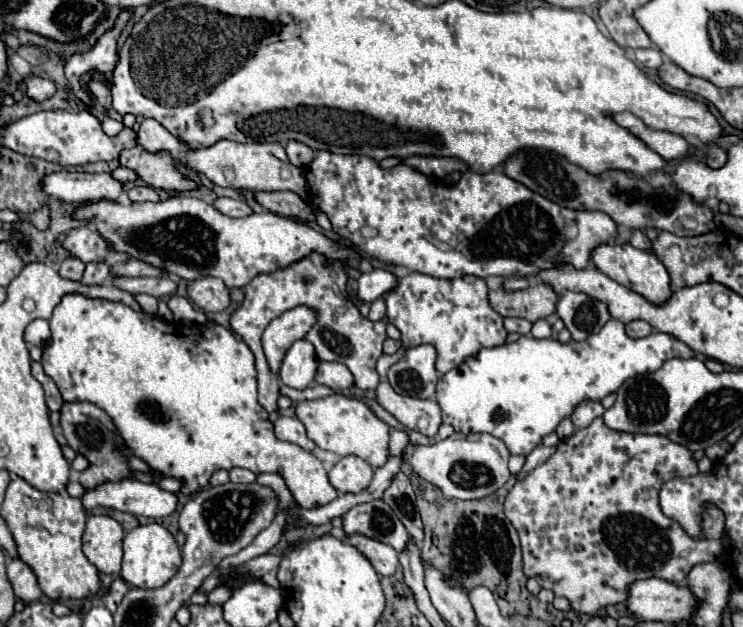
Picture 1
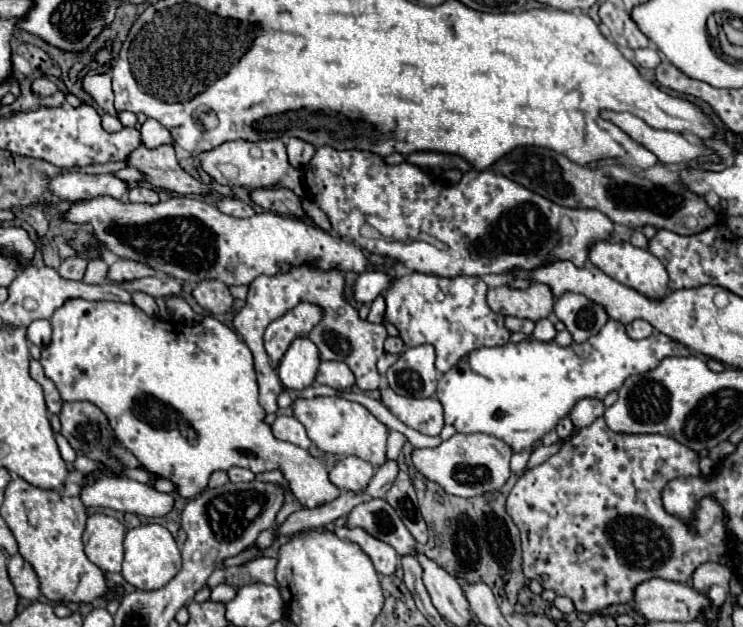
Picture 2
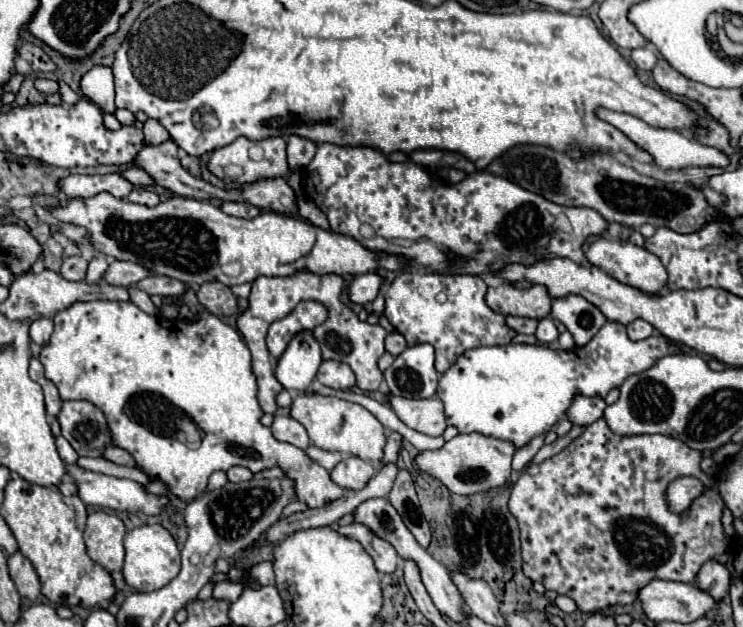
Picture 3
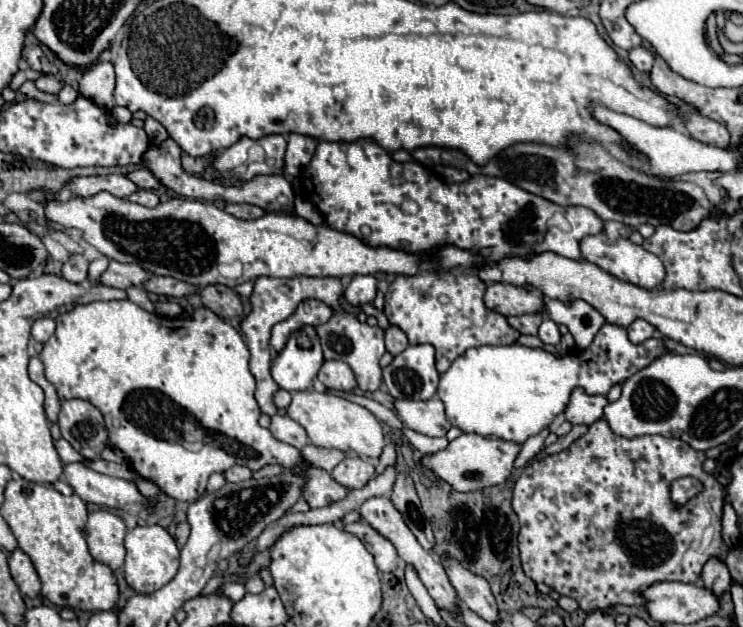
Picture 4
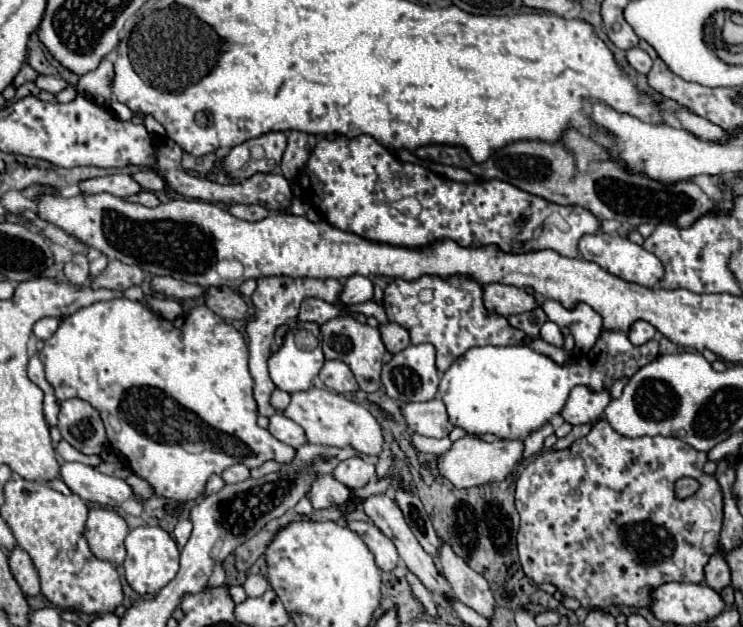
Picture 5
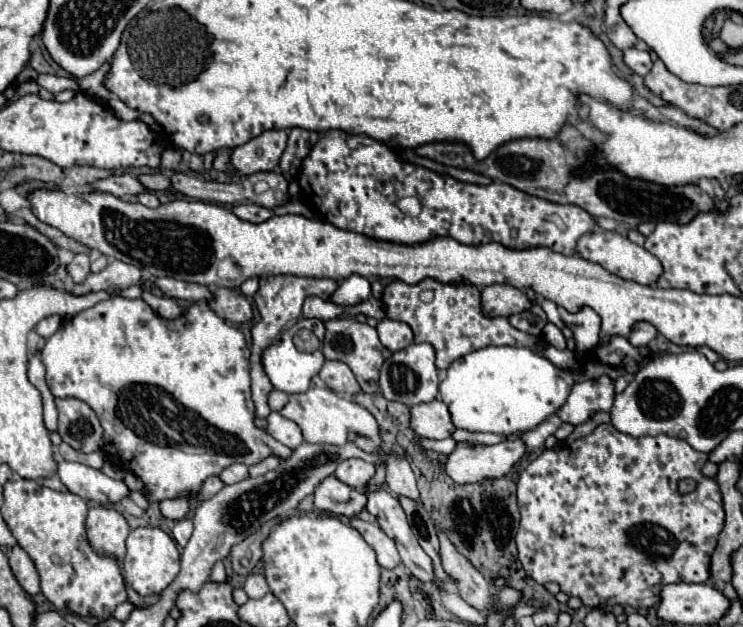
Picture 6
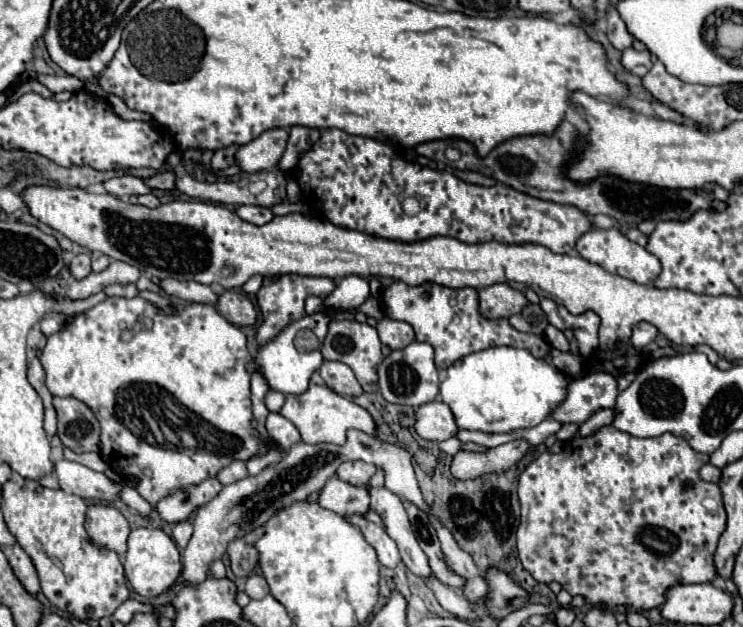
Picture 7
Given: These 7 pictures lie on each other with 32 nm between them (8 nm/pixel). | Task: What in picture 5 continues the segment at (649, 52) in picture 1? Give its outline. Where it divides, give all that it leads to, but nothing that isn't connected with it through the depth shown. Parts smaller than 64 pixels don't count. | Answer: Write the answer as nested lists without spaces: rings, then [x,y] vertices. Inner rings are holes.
[[[632,48],[628,50],[628,62],[640,72],[640,74],[648,74],[652,68],[652,58],[648,56],[648,52],[640,50],[640,48]]]

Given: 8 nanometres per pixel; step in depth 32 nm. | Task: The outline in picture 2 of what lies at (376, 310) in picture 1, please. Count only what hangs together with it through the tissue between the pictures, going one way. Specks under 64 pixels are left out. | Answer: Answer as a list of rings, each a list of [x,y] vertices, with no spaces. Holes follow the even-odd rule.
[[[382,295],[378,296],[372,306],[370,306],[370,314],[368,314],[368,320],[370,322],[382,322],[384,320],[384,312],[386,310],[385,299]]]

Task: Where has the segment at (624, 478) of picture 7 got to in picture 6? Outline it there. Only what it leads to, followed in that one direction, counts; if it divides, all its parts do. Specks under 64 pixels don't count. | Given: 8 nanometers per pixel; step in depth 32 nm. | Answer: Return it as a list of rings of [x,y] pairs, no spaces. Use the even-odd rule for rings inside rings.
[[[600,424],[594,428],[592,434],[578,438],[572,442],[572,446],[562,450],[544,450],[536,460],[532,460],[518,478],[518,508],[522,514],[522,522],[516,534],[518,544],[518,558],[522,562],[522,568],[526,574],[536,580],[538,584],[556,582],[560,590],[568,596],[576,596],[582,600],[588,608],[606,608],[606,606],[632,606],[632,608],[650,608],[656,606],[660,600],[660,590],[666,584],[672,582],[706,582],[710,578],[708,564],[710,556],[718,544],[718,534],[724,526],[724,508],[722,508],[722,492],[714,478],[706,478],[702,474],[702,466],[708,462],[708,454],[696,452],[688,442],[672,436],[644,436],[644,438],[632,438],[628,434],[618,432],[612,424]],[[682,478],[694,478],[698,482],[698,488],[690,494],[678,492],[678,480]]]

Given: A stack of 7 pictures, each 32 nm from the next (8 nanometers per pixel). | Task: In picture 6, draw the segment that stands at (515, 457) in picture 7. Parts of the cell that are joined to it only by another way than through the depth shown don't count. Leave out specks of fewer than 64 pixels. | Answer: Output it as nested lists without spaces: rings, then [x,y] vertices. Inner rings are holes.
[[[522,438],[504,440],[492,446],[476,444],[476,442],[458,442],[444,462],[444,472],[454,480],[454,484],[474,484],[488,478],[500,478],[506,476],[516,466],[516,462],[524,456],[524,452],[526,452],[526,444]]]

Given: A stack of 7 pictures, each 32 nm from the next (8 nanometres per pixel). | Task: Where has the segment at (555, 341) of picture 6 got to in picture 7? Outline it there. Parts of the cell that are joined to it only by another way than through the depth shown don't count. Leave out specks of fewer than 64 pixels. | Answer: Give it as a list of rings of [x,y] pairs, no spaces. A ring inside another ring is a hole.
[[[548,324],[548,326],[546,326],[544,336],[546,336],[548,344],[550,344],[550,346],[554,346],[554,348],[558,348],[560,352],[568,352],[568,350],[570,350],[570,348],[568,348],[568,340],[566,340],[566,336],[564,336],[558,328],[554,328],[552,324]]]

